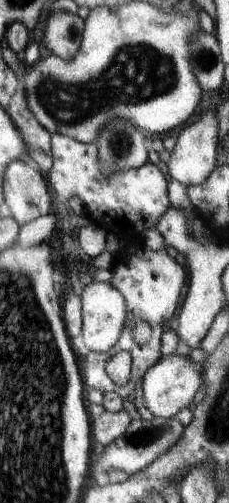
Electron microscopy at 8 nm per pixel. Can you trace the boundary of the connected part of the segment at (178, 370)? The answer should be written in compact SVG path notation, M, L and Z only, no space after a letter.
M172 354L161 358L143 375L143 398L147 410L154 416L170 419L184 407L191 408L204 387L203 377L189 356Z

